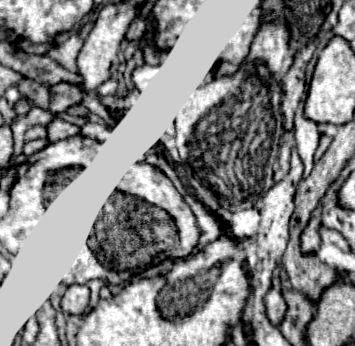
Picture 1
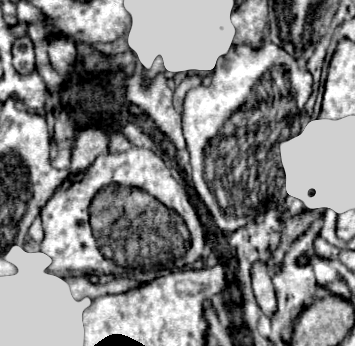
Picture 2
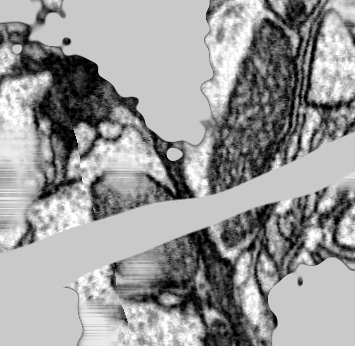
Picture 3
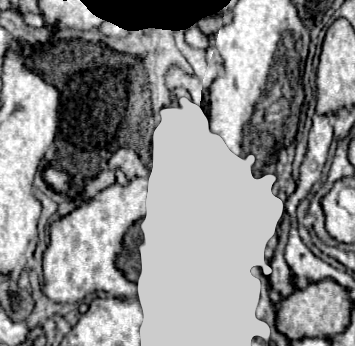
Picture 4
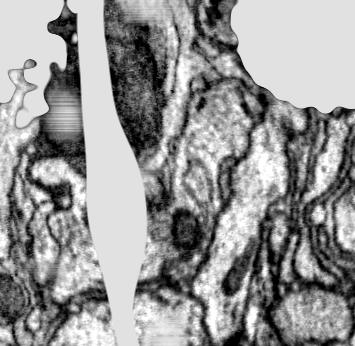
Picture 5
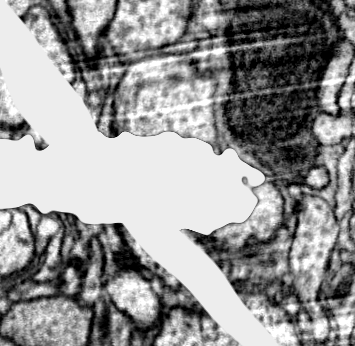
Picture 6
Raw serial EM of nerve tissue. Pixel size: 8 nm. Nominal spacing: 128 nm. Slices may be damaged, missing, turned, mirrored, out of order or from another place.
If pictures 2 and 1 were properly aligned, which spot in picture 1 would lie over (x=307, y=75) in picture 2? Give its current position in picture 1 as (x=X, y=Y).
(x=293, y=63)

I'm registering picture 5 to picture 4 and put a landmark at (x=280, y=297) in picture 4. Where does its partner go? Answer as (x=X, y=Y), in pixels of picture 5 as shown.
(x=286, y=305)

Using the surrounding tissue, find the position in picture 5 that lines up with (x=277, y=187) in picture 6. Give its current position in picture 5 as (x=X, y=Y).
(x=72, y=206)

